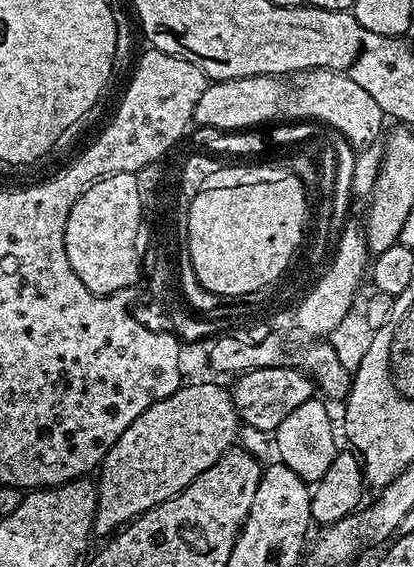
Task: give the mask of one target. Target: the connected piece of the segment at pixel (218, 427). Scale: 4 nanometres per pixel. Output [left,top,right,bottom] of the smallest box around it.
[93,383,241,536]

